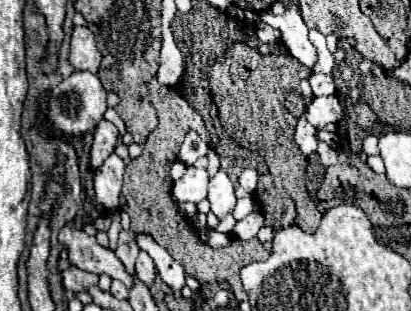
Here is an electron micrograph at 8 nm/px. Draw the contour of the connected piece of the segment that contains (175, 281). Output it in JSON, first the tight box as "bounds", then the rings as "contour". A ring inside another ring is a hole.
{"bounds":[134,233,186,293],"contour":[[[138,233],[134,235],[136,237],[136,243],[140,249],[144,249],[152,261],[156,263],[156,269],[158,269],[158,275],[162,277],[162,281],[174,289],[174,293],[178,293],[182,287],[184,287],[184,279],[186,279],[186,273],[184,273],[184,267],[180,263],[176,263],[172,259],[172,255],[160,247],[150,235],[146,233]]]}

